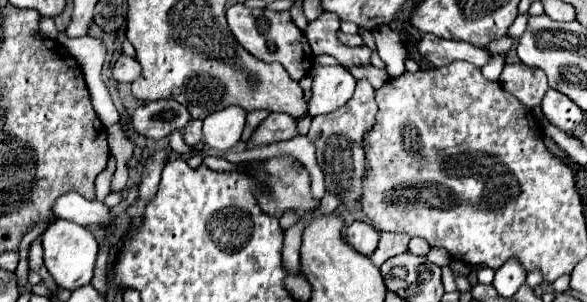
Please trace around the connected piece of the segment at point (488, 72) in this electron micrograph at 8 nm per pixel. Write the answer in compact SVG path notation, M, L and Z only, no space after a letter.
M498 54L492 62L488 62L488 66L482 68L482 76L484 76L486 80L498 80L498 76L500 76L504 64L506 64L506 62L504 62L504 56Z

